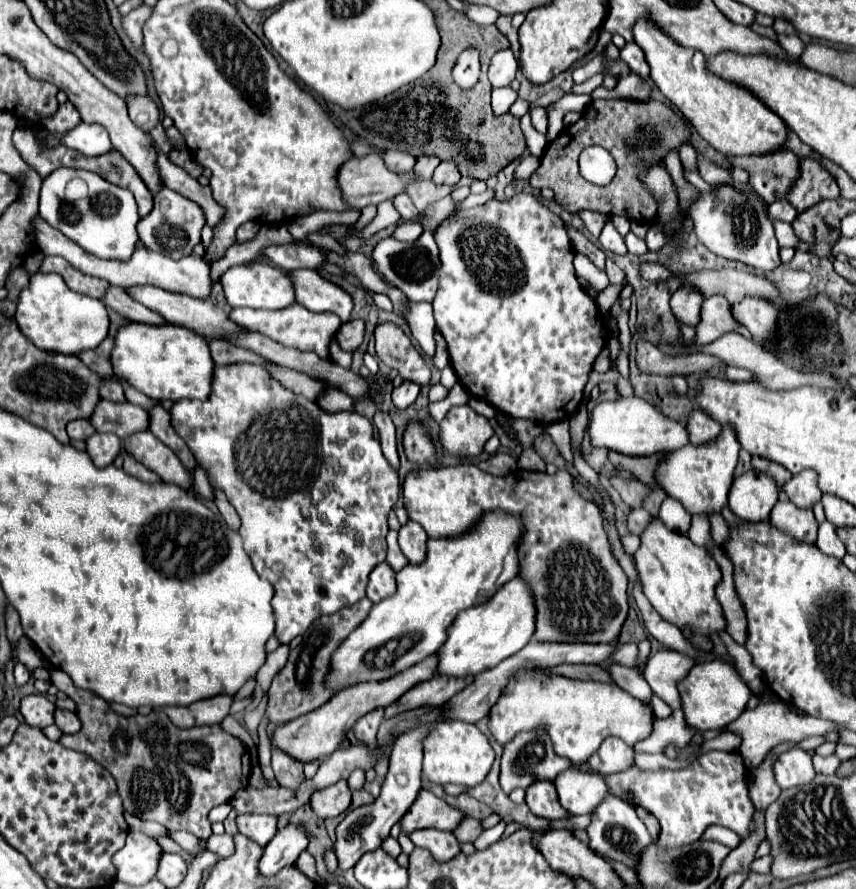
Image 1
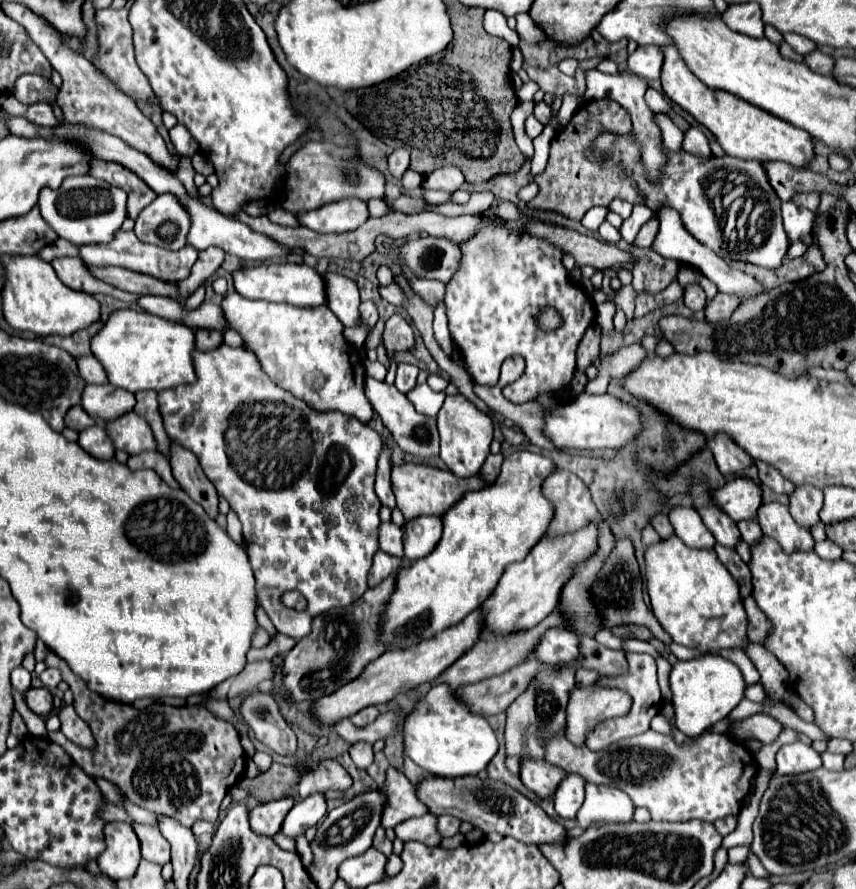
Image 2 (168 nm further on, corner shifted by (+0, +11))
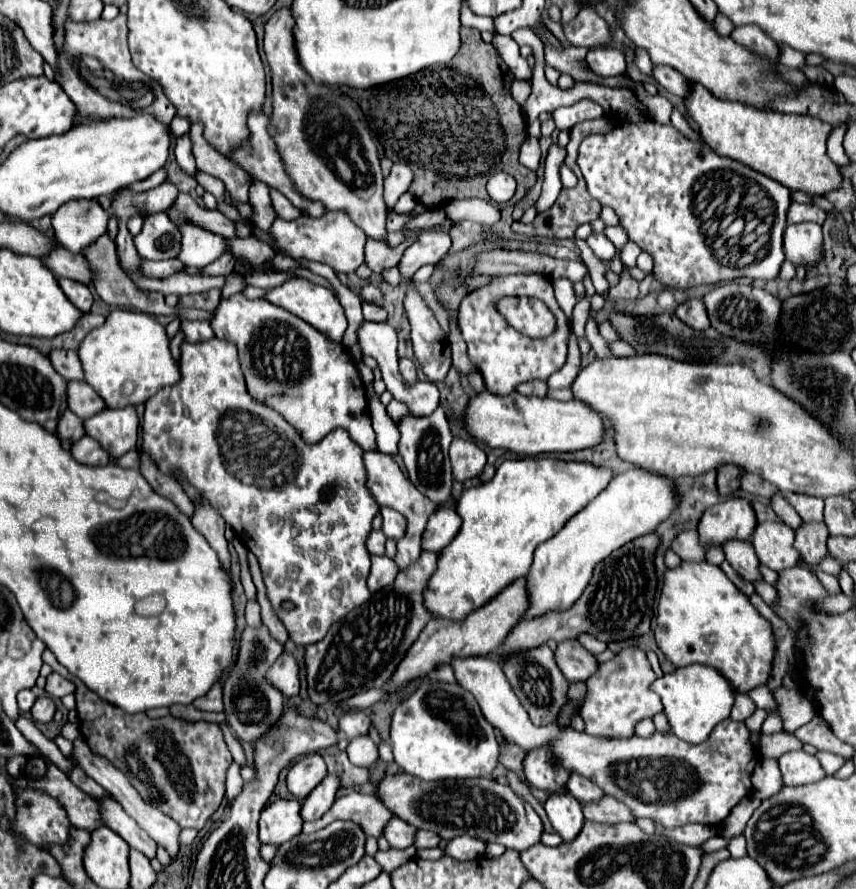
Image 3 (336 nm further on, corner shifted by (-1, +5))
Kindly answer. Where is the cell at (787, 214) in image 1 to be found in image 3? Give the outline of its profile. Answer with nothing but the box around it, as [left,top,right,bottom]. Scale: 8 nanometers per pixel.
[785,222,823,266]

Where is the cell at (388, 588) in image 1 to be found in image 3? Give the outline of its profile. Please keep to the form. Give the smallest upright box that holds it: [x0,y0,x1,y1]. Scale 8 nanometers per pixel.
[367,556,399,592]

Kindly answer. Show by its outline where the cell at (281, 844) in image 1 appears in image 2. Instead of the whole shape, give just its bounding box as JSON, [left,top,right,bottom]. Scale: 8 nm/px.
[282,792,326,838]

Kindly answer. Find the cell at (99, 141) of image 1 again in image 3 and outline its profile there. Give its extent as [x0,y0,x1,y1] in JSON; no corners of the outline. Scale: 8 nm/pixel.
[179,222,231,268]

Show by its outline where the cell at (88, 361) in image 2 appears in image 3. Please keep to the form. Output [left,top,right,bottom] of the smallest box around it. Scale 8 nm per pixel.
[49,350,85,380]

